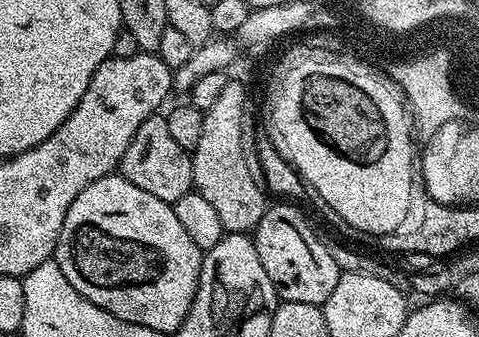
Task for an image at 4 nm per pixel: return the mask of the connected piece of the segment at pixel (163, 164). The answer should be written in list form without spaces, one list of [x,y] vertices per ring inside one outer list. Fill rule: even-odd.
[[[156,112],[137,128],[137,136],[129,140],[129,148],[125,148],[125,156],[119,162],[118,173],[129,184],[137,184],[145,192],[157,196],[157,200],[165,200],[174,204],[181,196],[192,193],[195,177],[191,167],[191,154],[181,144],[173,141],[169,132],[169,124],[162,113]]]

